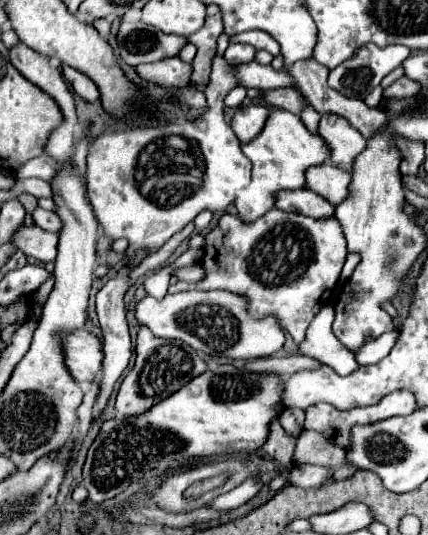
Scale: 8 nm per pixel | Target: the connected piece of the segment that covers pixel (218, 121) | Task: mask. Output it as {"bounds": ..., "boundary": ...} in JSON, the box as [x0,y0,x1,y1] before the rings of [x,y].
{"bounds":[86,55,250,411],"boundary":[[[216,55],[212,61],[210,83],[204,89],[208,107],[198,121],[138,125],[124,131],[108,131],[96,137],[88,149],[86,187],[94,215],[112,241],[128,241],[124,253],[128,263],[116,273],[116,279],[110,279],[96,295],[96,313],[104,333],[104,367],[100,373],[98,411],[106,407],[112,387],[128,367],[132,355],[126,305],[122,303],[124,293],[130,287],[132,269],[148,255],[156,253],[172,235],[180,233],[198,213],[226,213],[238,191],[250,185],[250,159],[242,155],[234,131],[226,129],[222,107],[224,95],[236,85],[238,81],[232,75],[232,65],[228,65],[222,55]]]}

